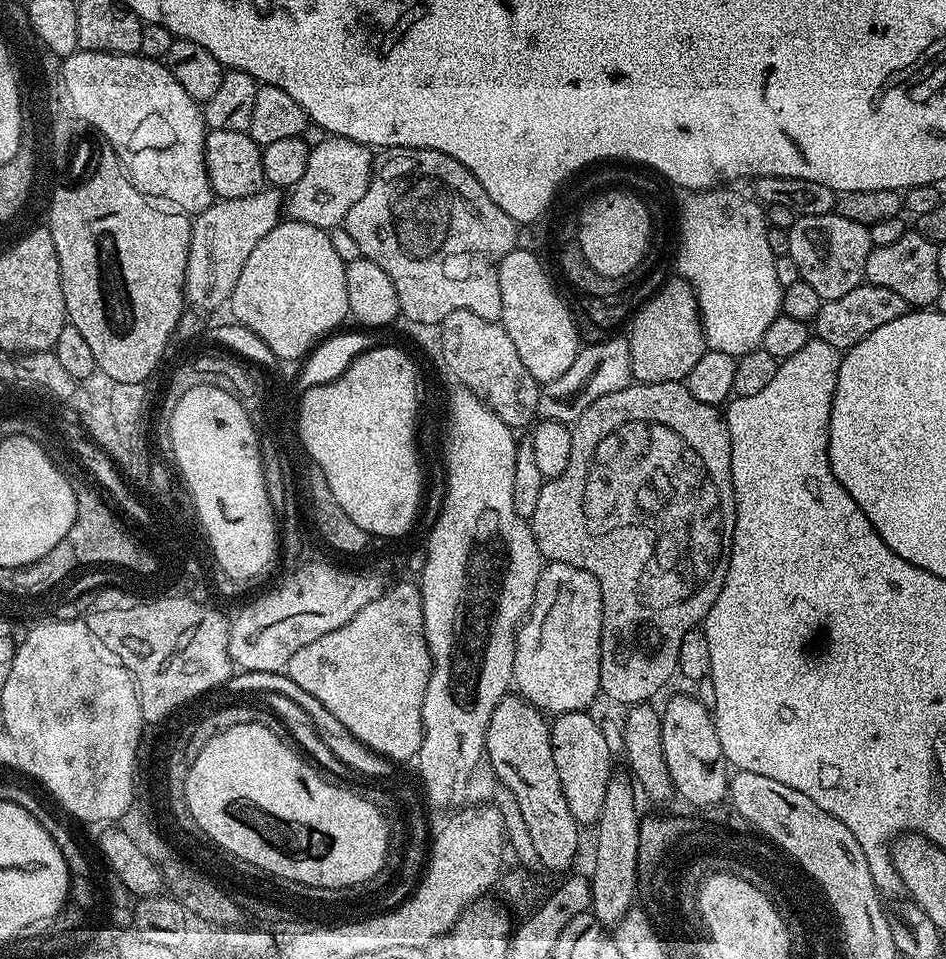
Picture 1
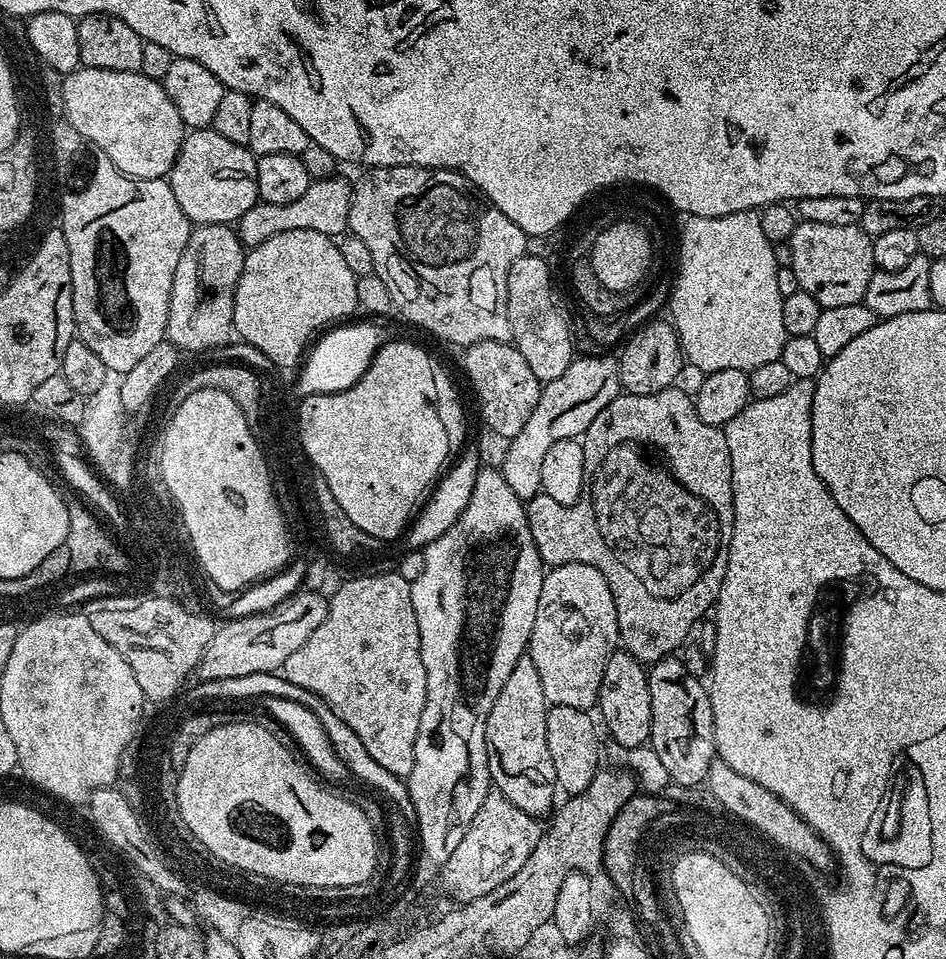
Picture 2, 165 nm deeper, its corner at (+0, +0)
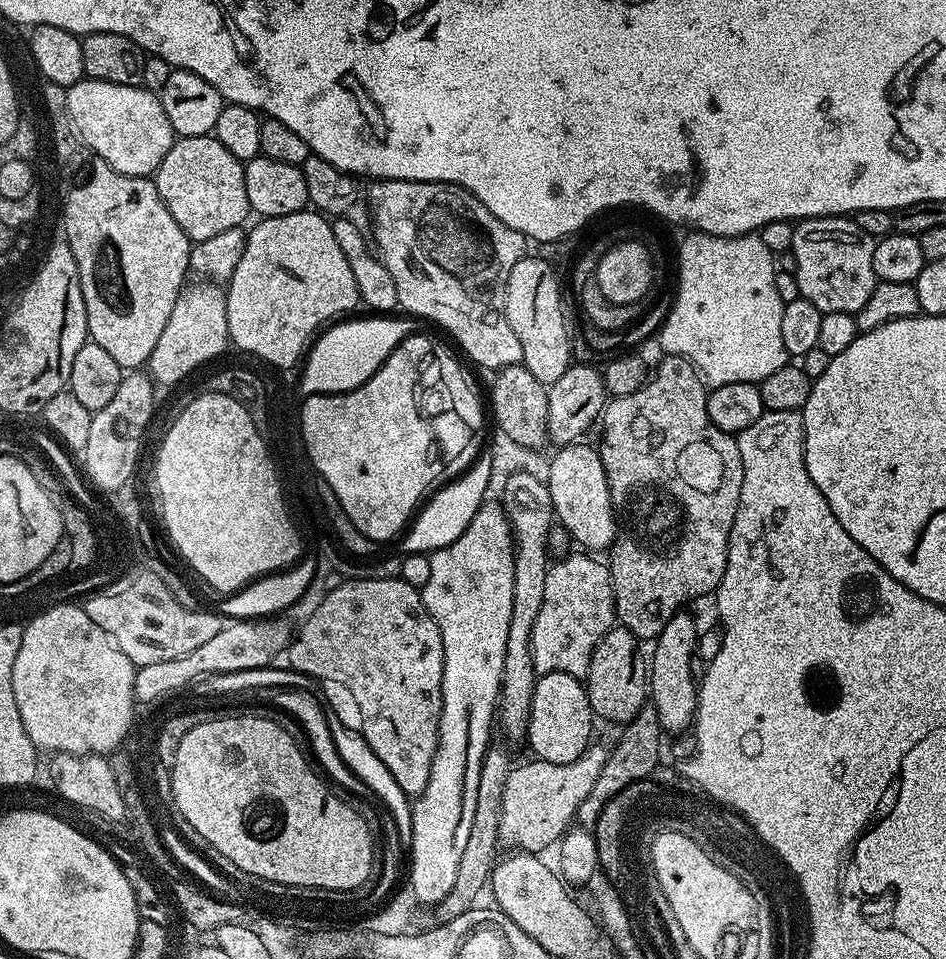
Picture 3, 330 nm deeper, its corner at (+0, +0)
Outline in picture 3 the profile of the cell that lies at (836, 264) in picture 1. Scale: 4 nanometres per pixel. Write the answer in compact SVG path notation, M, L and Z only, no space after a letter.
M818 216L814 220L799 221L794 227L792 252L798 262L795 277L801 297L814 302L823 313L854 314L862 310L878 282L874 274L875 245L876 240L852 218Z

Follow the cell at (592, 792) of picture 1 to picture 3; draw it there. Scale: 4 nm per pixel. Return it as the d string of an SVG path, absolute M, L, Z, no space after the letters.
M561 672L537 675L526 733L526 744L532 747L531 755L535 759L555 764L574 762L593 743L592 723L594 717L588 701L588 690L581 677Z

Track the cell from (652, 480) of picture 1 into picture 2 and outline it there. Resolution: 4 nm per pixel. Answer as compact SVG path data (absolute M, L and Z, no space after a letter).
M673 386L662 390L658 394L650 394L649 396L629 396L621 394L614 398L614 402L610 402L610 406L606 406L606 410L602 410L602 414L598 414L598 418L594 418L594 422L590 422L590 426L585 430L582 437L584 445L584 485L582 486L582 494L578 498L578 502L573 504L559 504L554 502L554 498L543 494L535 496L534 499L527 501L528 509L528 525L530 526L530 534L534 538L534 546L538 546L538 554L540 561L545 566L555 566L558 564L585 564L586 566L594 566L598 570L598 574L602 574L602 578L606 578L606 582L610 586L610 594L614 598L614 610L618 614L618 630L620 631L620 644L623 651L628 652L636 660L645 666L656 664L659 660L671 657L673 654L679 653L685 647L688 635L692 632L692 627L703 618L709 615L710 609L715 605L720 587L722 586L722 578L726 574L726 566L728 565L728 547L730 546L730 538L732 537L732 523L734 522L734 510L732 509L732 467L730 466L730 446L726 446L726 438L724 437L723 427L707 424L702 422L702 418L698 418L698 410L694 403L693 397L688 396L684 392L679 392L679 387Z

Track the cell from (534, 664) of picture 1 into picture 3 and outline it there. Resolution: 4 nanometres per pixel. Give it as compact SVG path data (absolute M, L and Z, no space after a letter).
M592 554L572 555L557 559L560 561L557 564L555 561L546 574L542 610L538 610L538 618L534 618L532 661L540 674L561 672L584 678L598 642L617 623L616 599L609 565L599 564L596 561L599 559Z

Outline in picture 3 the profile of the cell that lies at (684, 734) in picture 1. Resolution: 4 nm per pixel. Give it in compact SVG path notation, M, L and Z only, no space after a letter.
M686 610L676 612L670 622L654 638L652 658L649 657L649 693L663 731L680 732L693 723L696 713L698 688L690 670L695 655L698 628Z

